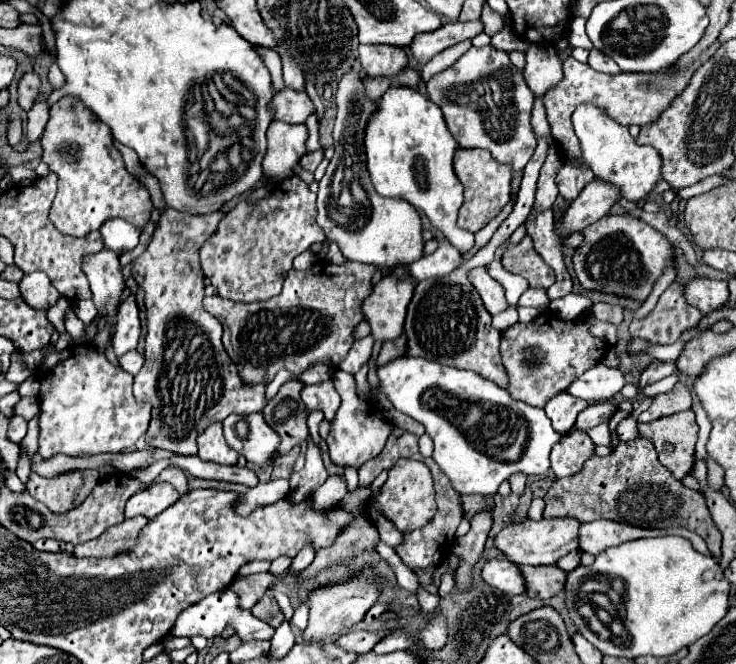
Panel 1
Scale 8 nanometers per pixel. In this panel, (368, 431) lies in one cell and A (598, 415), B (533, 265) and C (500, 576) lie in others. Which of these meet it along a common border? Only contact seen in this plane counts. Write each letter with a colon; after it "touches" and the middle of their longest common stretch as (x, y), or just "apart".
A: apart
B: apart
C: apart

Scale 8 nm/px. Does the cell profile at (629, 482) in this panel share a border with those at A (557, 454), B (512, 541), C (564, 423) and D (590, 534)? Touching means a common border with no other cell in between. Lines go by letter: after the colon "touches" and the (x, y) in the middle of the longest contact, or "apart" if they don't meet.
A: touches (577, 472)
B: touches (564, 516)
C: apart
D: touches (655, 527)

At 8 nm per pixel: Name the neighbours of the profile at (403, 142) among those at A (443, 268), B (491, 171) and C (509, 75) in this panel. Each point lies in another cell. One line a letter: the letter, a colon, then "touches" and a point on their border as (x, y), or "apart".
A: touches (452, 244)
B: touches (463, 195)
C: touches (444, 121)

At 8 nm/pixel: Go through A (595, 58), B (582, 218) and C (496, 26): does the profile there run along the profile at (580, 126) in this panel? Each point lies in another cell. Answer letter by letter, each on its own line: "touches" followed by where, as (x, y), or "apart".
A: apart
B: touches (612, 184)
C: apart

